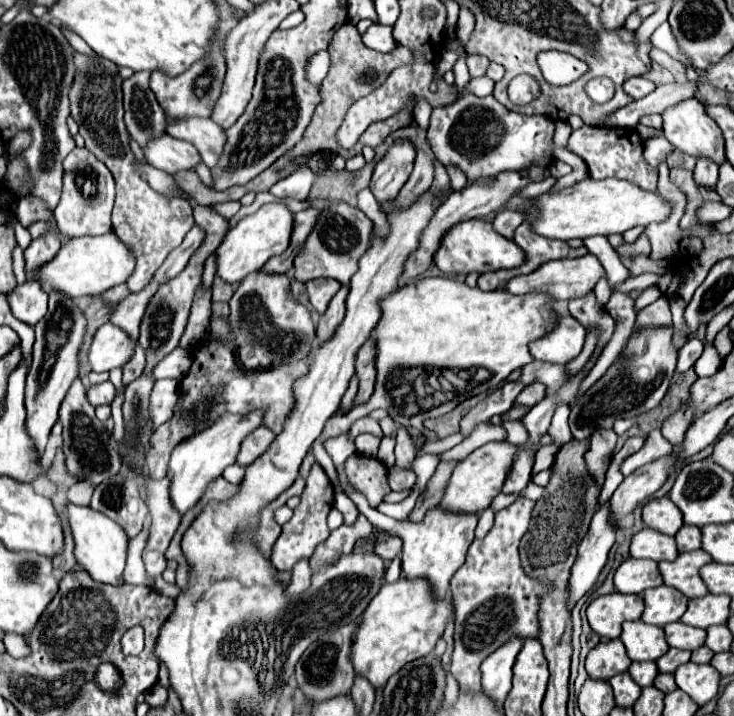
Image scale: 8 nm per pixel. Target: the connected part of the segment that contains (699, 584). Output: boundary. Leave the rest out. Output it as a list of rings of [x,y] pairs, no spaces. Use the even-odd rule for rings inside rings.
[[[696,549],[690,553],[680,553],[674,561],[660,561],[658,567],[660,567],[664,583],[668,587],[678,589],[688,599],[692,599],[692,597],[702,597],[708,593],[698,571],[702,565],[706,565],[710,561],[712,561],[712,557],[706,551]]]

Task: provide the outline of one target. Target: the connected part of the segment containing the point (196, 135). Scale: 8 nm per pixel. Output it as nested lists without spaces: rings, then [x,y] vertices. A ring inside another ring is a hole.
[[[192,117],[182,121],[170,121],[166,131],[176,139],[184,139],[192,143],[200,151],[202,161],[210,169],[218,163],[222,149],[226,145],[226,131],[220,125],[216,125],[212,119]]]

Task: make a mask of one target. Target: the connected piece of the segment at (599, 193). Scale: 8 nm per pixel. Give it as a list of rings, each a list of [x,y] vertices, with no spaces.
[[[586,177],[574,187],[562,191],[548,191],[538,199],[530,201],[528,207],[530,205],[540,207],[540,217],[534,221],[536,233],[560,241],[568,241],[576,237],[586,239],[592,235],[608,237],[612,233],[624,233],[632,227],[646,227],[650,223],[660,223],[668,219],[672,211],[672,203],[662,199],[658,193],[640,189],[634,183],[616,177],[608,177],[604,181]]]

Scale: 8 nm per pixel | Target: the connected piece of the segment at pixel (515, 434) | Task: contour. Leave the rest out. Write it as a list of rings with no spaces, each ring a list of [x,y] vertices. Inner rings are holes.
[[[522,417],[516,419],[516,421],[504,421],[502,425],[508,431],[506,439],[512,439],[516,445],[524,445],[524,443],[528,445],[530,443],[530,437],[528,437],[528,431],[526,431],[526,427],[522,423]]]

